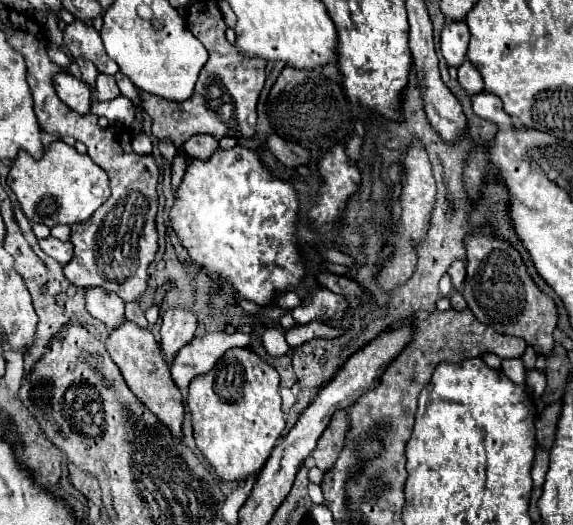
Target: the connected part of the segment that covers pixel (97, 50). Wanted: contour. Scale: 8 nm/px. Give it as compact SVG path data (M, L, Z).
M74 20L72 24L68 24L64 30L64 42L74 58L92 60L102 74L116 74L118 72L118 64L108 58L104 46L102 46L100 32L96 32L86 22Z

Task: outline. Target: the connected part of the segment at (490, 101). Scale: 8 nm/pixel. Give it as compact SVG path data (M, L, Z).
M478 92L476 96L470 98L472 100L472 108L480 118L486 118L498 126L510 126L510 116L502 110L502 102L496 94L490 92Z

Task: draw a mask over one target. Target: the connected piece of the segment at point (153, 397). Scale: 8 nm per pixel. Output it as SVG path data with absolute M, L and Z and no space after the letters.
M124 322L122 326L118 326L116 330L110 332L110 338L106 340L106 348L108 348L110 358L120 368L130 390L138 396L138 400L144 406L148 406L170 428L174 440L180 442L180 428L182 428L182 418L184 418L182 416L182 408L184 408L182 394L170 378L168 362L166 362L166 358L162 358L162 348L160 348L158 340L154 338L152 330L140 328L134 322Z

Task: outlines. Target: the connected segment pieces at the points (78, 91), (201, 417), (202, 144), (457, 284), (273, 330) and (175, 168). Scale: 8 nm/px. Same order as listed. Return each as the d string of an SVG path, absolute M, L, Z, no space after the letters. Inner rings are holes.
M56 74L54 76L54 88L56 88L58 98L66 106L70 106L72 110L76 110L80 114L90 112L90 96L92 96L92 92L76 76L72 76L72 74Z
M230 348L218 360L218 366L210 370L210 374L202 374L202 378L194 378L190 382L188 408L192 414L194 440L208 462L216 468L216 474L224 480L240 480L248 474L260 472L264 462L268 460L272 448L282 436L284 430L284 414L280 408L280 376L278 372L266 364L256 352L250 348Z
M208 134L194 136L194 138L190 138L190 140L184 144L184 150L186 150L192 158L198 158L198 160L210 158L210 154L214 154L216 148L218 148L218 140L212 138L212 136L208 136Z
M456 260L452 266L450 266L450 270L448 270L448 274L450 274L450 278L452 278L452 286L456 288L456 290L462 290L462 284L464 284L464 276L466 276L466 262L464 260Z
M268 326L262 340L264 340L264 348L274 358L280 356L280 354L286 354L290 350L290 346L288 346L288 342L284 338L284 330L280 326Z
M176 154L172 162L172 190L175 192L182 182L182 174L186 172L186 158L184 154Z

